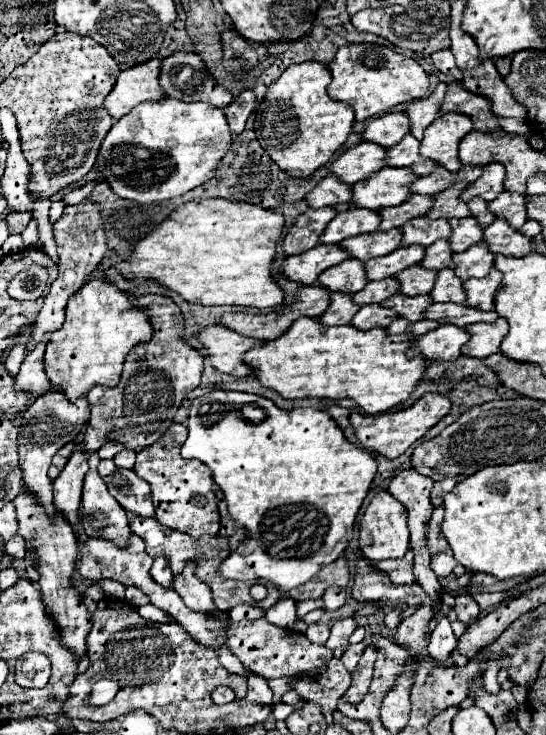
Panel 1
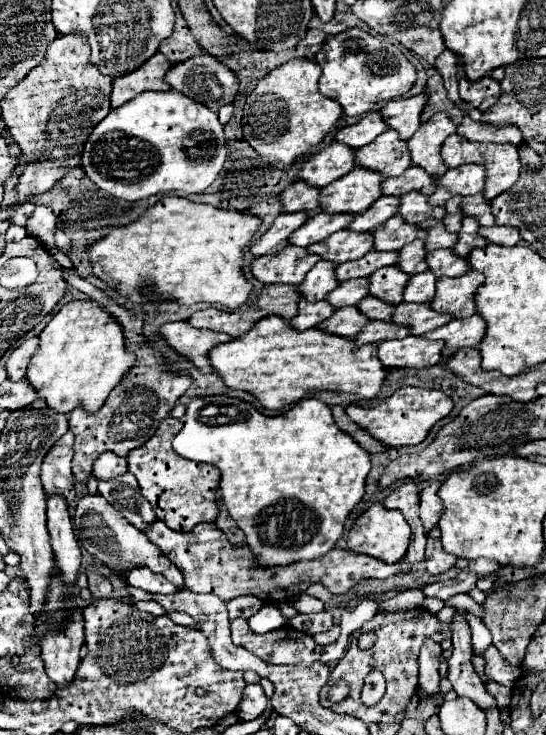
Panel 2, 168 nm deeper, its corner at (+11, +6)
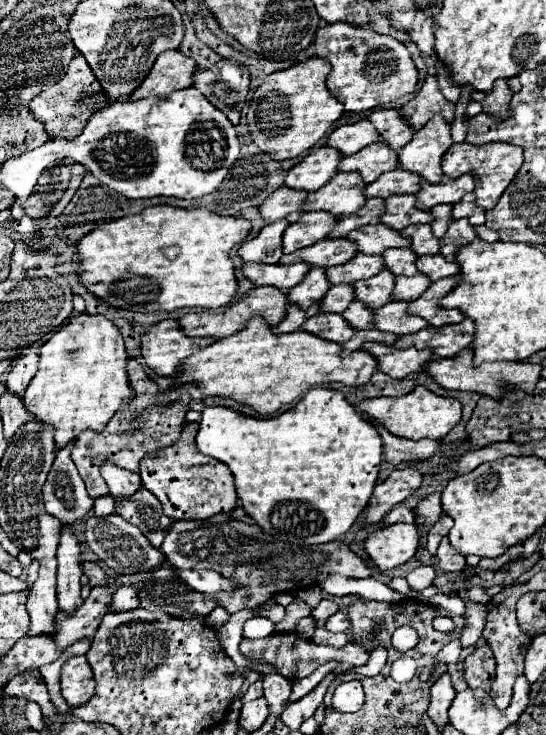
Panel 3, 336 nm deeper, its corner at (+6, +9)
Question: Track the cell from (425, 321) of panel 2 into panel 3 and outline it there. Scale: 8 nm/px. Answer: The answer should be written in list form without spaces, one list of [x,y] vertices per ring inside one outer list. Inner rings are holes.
[[[387,302],[379,310],[375,310],[373,312],[375,328],[381,332],[393,332],[397,336],[423,330],[427,326],[427,322],[421,322],[421,318],[417,318],[417,316],[405,314],[405,306],[409,306],[409,304],[407,302]]]

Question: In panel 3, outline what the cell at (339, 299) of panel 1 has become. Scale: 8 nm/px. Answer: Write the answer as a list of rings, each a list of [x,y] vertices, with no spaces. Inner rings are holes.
[[[289,306],[285,318],[273,328],[273,334],[283,334],[283,332],[297,332],[301,324],[307,320],[307,310],[299,310],[297,306]]]

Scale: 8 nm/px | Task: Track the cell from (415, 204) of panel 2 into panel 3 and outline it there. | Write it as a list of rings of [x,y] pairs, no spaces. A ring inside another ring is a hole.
[[[403,194],[403,196],[389,196],[385,200],[385,214],[379,218],[381,224],[393,228],[393,230],[403,230],[411,224],[429,224],[433,216],[425,210],[415,208],[415,196]]]

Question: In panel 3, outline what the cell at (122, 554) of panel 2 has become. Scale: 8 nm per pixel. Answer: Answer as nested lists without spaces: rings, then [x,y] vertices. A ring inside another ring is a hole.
[[[111,514],[107,518],[89,518],[85,522],[85,538],[89,548],[103,560],[115,574],[133,574],[137,570],[147,570],[149,566],[157,566],[163,554],[149,544],[149,540],[137,530],[137,526],[125,522],[119,514]]]

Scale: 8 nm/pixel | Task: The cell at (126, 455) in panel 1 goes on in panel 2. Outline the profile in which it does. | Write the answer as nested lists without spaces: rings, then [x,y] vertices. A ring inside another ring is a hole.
[[[110,451],[102,453],[94,461],[94,469],[92,469],[92,473],[94,473],[96,479],[112,479],[112,477],[116,477],[120,473],[126,473],[126,471],[128,471],[126,457],[120,457],[120,455],[110,453]]]

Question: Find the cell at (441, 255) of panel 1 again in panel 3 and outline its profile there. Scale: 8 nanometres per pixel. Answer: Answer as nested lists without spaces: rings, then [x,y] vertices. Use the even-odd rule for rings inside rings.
[[[397,248],[397,250],[385,250],[381,254],[385,268],[393,276],[415,276],[419,270],[415,268],[415,254],[409,248]]]

